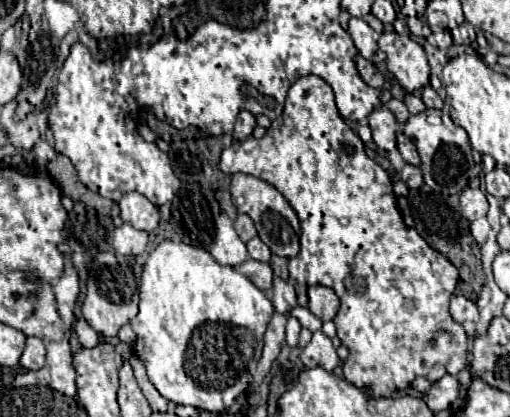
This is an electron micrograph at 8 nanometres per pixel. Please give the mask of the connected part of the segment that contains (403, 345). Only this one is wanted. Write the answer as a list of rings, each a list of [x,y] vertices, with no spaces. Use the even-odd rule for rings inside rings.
[[[300,77],[300,81],[296,81],[286,97],[286,105],[284,105],[284,113],[272,121],[272,125],[268,127],[266,135],[262,139],[256,137],[246,137],[244,141],[234,141],[230,153],[222,151],[220,157],[220,169],[224,173],[246,173],[252,177],[260,177],[264,181],[268,181],[270,185],[276,185],[276,189],[280,189],[280,193],[284,193],[284,197],[288,197],[288,203],[292,205],[292,209],[296,209],[296,215],[300,219],[300,253],[290,259],[288,263],[288,271],[290,277],[298,283],[304,283],[308,287],[312,285],[324,285],[334,289],[334,293],[340,297],[340,311],[334,317],[334,325],[338,327],[338,337],[342,341],[342,345],[348,347],[348,359],[344,363],[344,379],[348,383],[352,383],[354,387],[362,389],[366,393],[366,397],[370,399],[380,399],[380,397],[390,397],[394,391],[402,391],[406,389],[418,375],[426,377],[430,383],[436,383],[440,377],[444,377],[446,373],[450,375],[458,375],[464,367],[468,367],[468,337],[462,329],[460,323],[456,323],[448,311],[448,303],[456,291],[458,285],[458,269],[438,251],[434,251],[418,233],[416,229],[408,229],[402,221],[402,215],[398,211],[397,198],[392,191],[392,181],[390,175],[374,161],[366,155],[364,151],[364,143],[362,139],[344,123],[344,119],[340,117],[336,103],[334,103],[334,93],[332,87],[320,79],[320,77]],[[340,219],[348,219],[348,225],[340,225]]]

